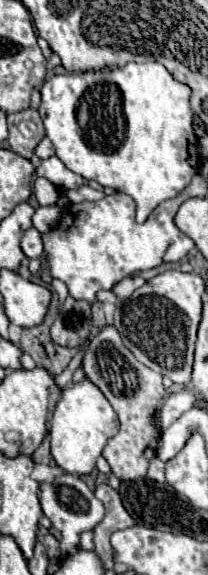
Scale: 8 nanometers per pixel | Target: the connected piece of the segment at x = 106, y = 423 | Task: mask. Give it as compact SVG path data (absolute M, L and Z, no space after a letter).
M88 378L72 384L62 390L62 396L56 404L54 416L50 420L50 440L52 440L52 458L68 474L90 474L96 466L96 458L102 454L104 444L110 436L118 432L118 416L106 396L96 384Z

